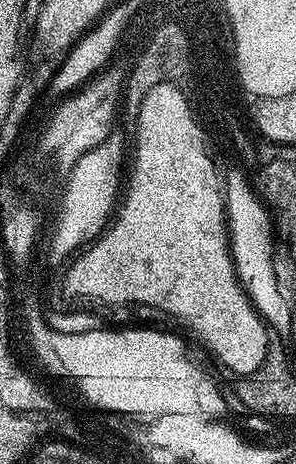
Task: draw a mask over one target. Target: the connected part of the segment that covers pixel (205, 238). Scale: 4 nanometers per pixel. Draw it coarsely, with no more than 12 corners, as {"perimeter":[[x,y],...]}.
{"perimeter":[[178,85],[137,105],[123,216],[70,261],[242,378],[269,328]]}

